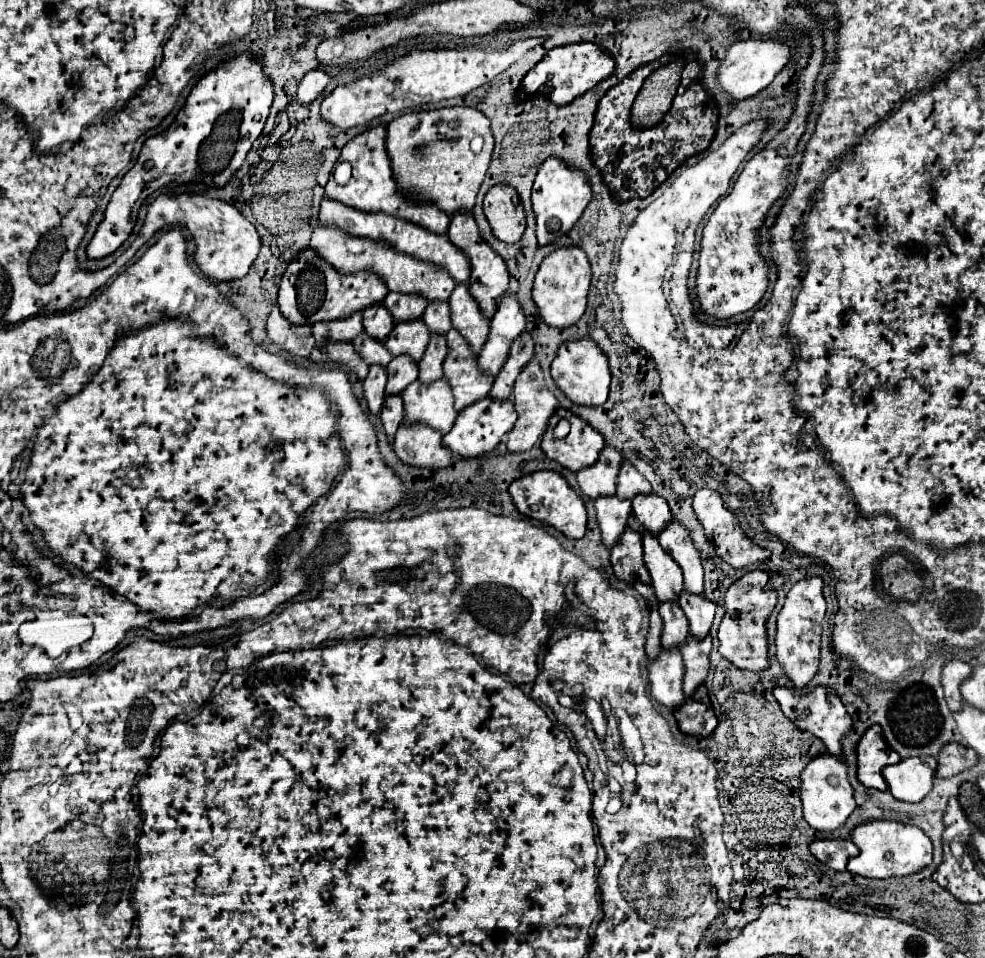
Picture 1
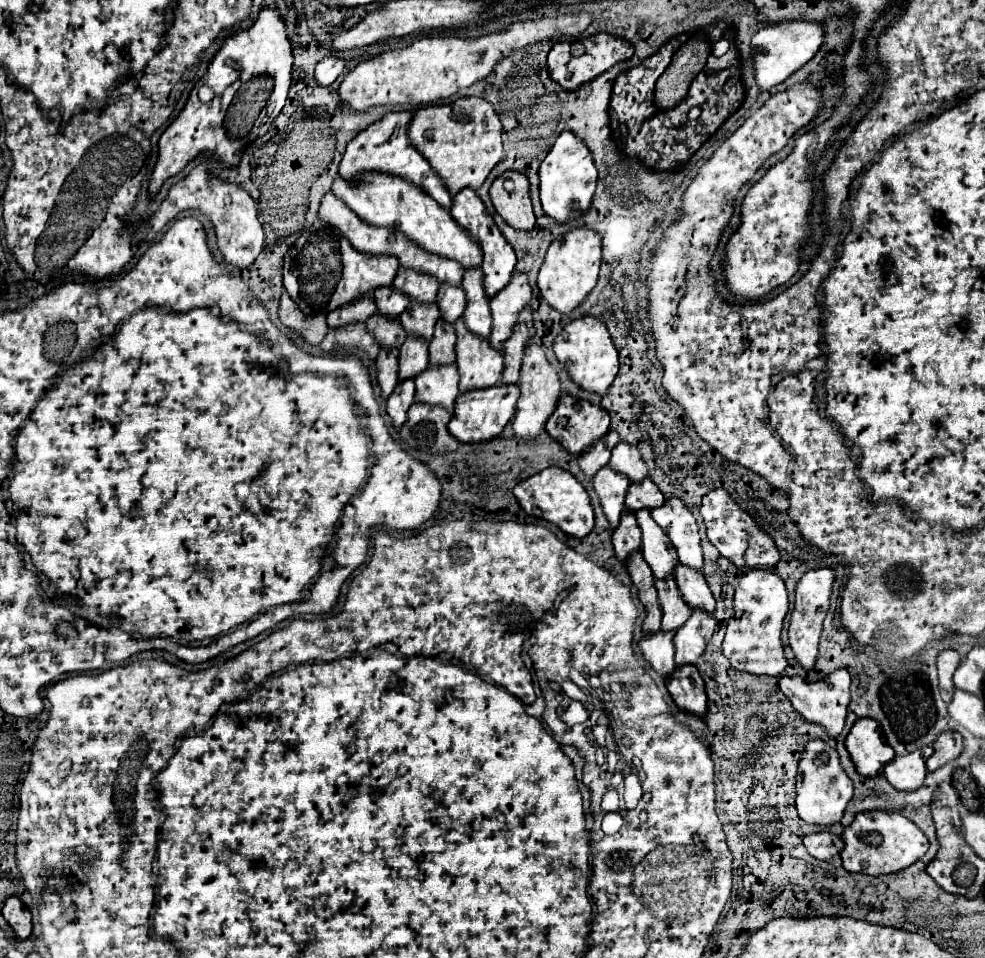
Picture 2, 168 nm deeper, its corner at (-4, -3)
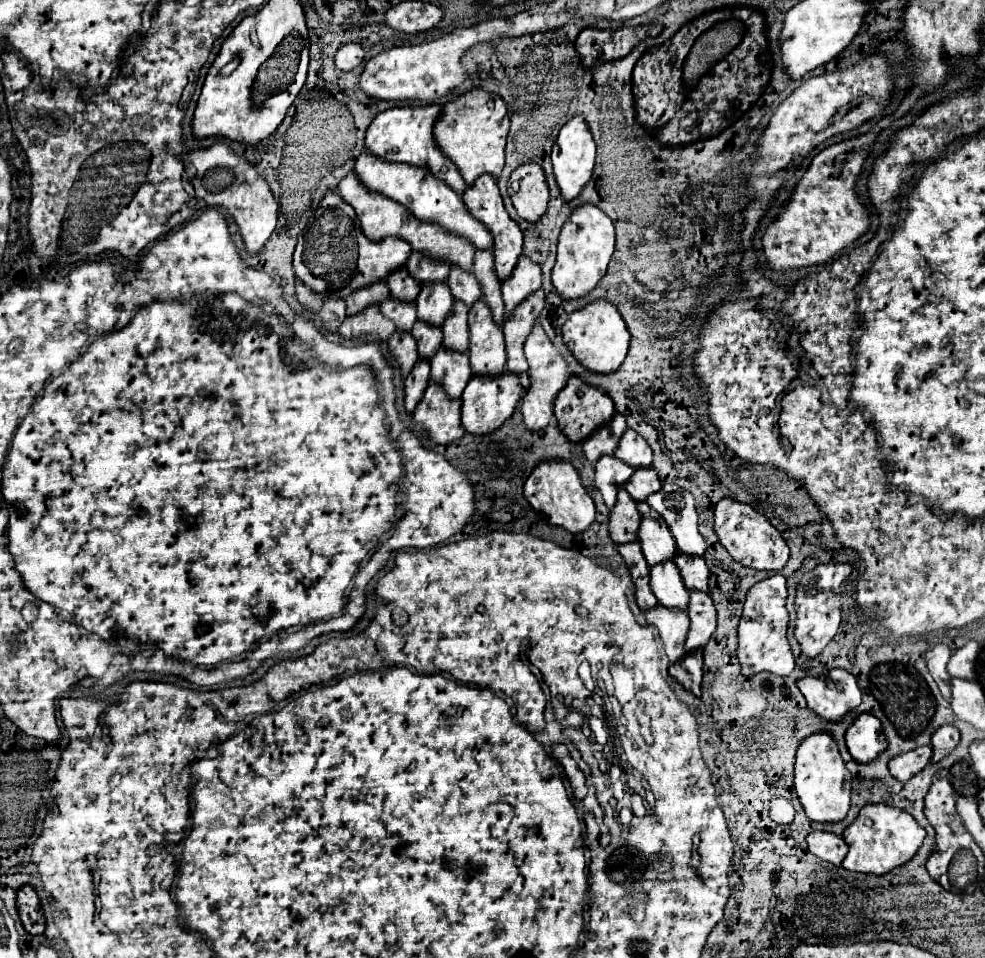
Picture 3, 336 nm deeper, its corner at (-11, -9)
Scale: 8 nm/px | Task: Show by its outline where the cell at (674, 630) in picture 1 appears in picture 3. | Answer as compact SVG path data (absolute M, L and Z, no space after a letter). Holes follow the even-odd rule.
M671 559L667 563L649 567L649 577L651 577L651 589L661 605L687 609L687 601L689 601L687 589L683 585L679 569Z

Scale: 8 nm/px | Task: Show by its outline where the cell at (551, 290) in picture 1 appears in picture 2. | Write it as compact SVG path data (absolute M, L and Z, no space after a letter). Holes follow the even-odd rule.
M572 229L550 245L538 273L538 287L552 309L558 313L570 313L588 297L598 281L600 251L600 235L592 229Z

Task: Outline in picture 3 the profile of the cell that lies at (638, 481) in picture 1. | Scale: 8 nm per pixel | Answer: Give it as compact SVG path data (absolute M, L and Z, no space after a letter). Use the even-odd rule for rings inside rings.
M627 427L623 437L619 439L619 445L615 449L615 457L625 461L627 465L631 465L633 469L637 469L637 467L651 467L653 451L651 451L647 441L637 431Z

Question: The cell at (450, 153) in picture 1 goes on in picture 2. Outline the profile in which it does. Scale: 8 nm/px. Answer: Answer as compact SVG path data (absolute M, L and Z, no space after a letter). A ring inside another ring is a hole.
M466 97L466 99L458 99L450 105L428 105L426 109L418 109L408 125L408 139L410 143L416 147L416 151L420 151L424 155L424 159L430 163L430 167L440 175L440 179L444 181L444 185L448 187L448 193L452 197L456 197L456 193L460 193L462 189L480 189L482 183L486 181L488 173L492 171L492 167L502 159L502 141L500 141L500 133L502 133L502 123L498 119L498 115L494 113L492 105L484 99L476 99L476 97Z

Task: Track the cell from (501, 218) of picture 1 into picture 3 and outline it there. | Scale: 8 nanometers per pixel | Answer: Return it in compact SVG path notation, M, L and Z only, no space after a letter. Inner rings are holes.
M537 163L517 167L511 175L511 187L519 187L511 193L519 215L531 223L537 223L549 205L549 185L543 167Z

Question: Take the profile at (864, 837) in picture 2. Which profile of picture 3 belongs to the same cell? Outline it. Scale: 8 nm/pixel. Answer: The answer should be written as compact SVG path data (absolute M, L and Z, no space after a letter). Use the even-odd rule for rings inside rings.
M871 803L859 811L857 819L845 829L843 839L849 845L849 853L841 863L847 871L883 875L907 863L917 853L919 845L925 839L925 829L907 811L895 809L885 803Z

